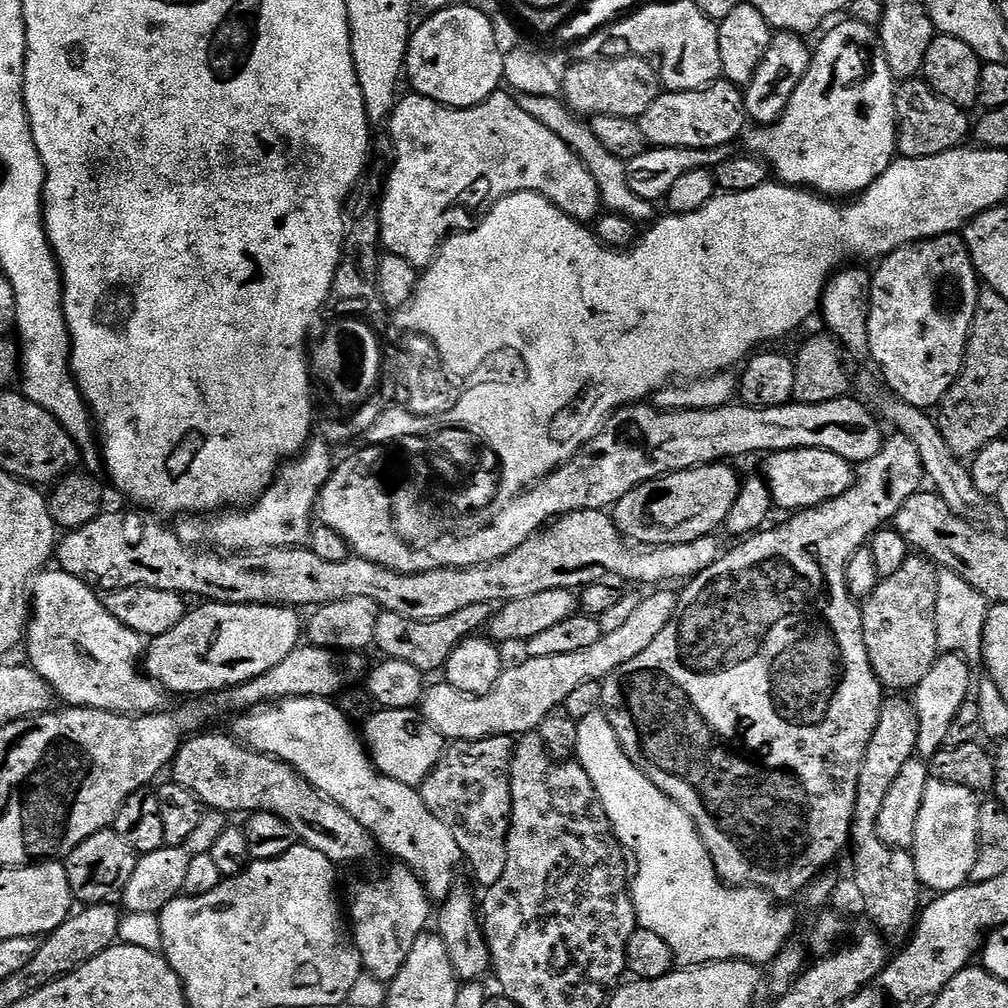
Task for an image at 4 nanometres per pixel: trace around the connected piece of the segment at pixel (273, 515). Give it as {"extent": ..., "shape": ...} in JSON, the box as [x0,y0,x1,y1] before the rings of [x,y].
{"extent":[174,438,334,554],"shape":[[[313,438],[308,441],[307,444],[304,445],[304,449],[301,450],[296,456],[292,457],[291,460],[280,465],[276,477],[272,479],[272,484],[268,489],[264,491],[260,495],[260,499],[255,501],[251,506],[245,507],[243,510],[221,510],[212,515],[204,515],[204,514],[188,514],[183,517],[179,521],[180,525],[175,525],[174,531],[177,536],[180,537],[181,542],[187,545],[191,545],[193,543],[192,540],[205,540],[205,545],[215,546],[217,549],[223,550],[228,554],[243,554],[246,552],[259,552],[265,548],[299,548],[301,546],[307,545],[309,543],[312,529],[314,527],[314,517],[316,516],[316,503],[318,502],[318,498],[320,497],[320,491],[326,486],[326,482],[332,476],[332,470],[334,467],[334,459],[332,460],[332,452],[333,449],[326,443],[322,438]]]}

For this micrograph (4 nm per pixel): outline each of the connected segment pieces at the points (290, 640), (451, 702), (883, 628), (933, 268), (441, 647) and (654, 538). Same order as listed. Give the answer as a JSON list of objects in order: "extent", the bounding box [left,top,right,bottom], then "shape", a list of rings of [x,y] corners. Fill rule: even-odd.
[{"extent":[142,602,302,698],"shape":[[[204,602],[201,608],[185,611],[182,622],[174,626],[174,630],[166,630],[166,634],[151,637],[142,660],[142,668],[149,680],[155,680],[165,693],[184,698],[204,698],[209,694],[237,688],[239,684],[258,678],[258,674],[266,674],[266,670],[274,670],[286,654],[290,654],[302,640],[302,616],[291,606],[278,604],[217,604]]]},{"extent":[418,590,677,741],"shape":[[[656,590],[653,596],[644,596],[638,610],[618,630],[601,634],[594,646],[578,650],[574,654],[550,654],[550,658],[528,656],[521,664],[505,667],[504,672],[494,682],[494,690],[484,696],[475,696],[454,690],[447,682],[439,682],[427,689],[424,699],[418,705],[423,723],[428,724],[445,741],[481,740],[487,736],[510,736],[519,738],[539,729],[542,718],[550,710],[563,706],[566,697],[578,686],[595,680],[604,681],[618,666],[626,666],[630,658],[638,658],[658,634],[662,626],[670,622],[676,609],[677,593]]]},{"extent":[862,554,941,692],"shape":[[[920,554],[909,555],[906,562],[902,562],[902,570],[897,570],[894,574],[883,577],[880,585],[874,590],[874,594],[870,594],[867,600],[862,604],[862,630],[864,631],[864,641],[866,642],[866,654],[870,654],[871,668],[875,672],[875,676],[881,682],[881,685],[892,692],[908,692],[916,689],[918,685],[926,678],[928,672],[934,666],[938,657],[941,655],[940,647],[938,646],[938,618],[936,611],[938,610],[938,570],[931,560]]]},{"extent":[868,234,982,409],"shape":[[[960,234],[936,236],[932,240],[908,244],[883,257],[878,267],[880,269],[872,276],[872,297],[868,303],[868,356],[880,367],[879,375],[891,395],[900,397],[910,406],[935,409],[964,365],[964,351],[968,335],[972,332],[982,287],[976,267],[972,265],[963,235]]]},{"extent":[375,604,494,674],"shape":[[[491,604],[465,606],[450,614],[450,618],[438,618],[434,622],[418,622],[410,618],[402,618],[402,614],[381,611],[376,627],[375,647],[384,651],[383,655],[390,660],[410,662],[410,666],[418,666],[425,674],[439,673],[445,662],[450,658],[452,649],[457,648],[462,641],[475,637],[476,632],[485,627],[492,619],[494,608]]]},{"extent":[618,462,742,548],"shape":[[[728,462],[704,464],[700,468],[671,472],[668,476],[659,476],[656,480],[647,480],[645,484],[638,485],[619,502],[618,527],[621,536],[636,546],[664,548],[667,544],[689,544],[703,536],[713,535],[717,531],[716,527],[719,524],[721,527],[727,521],[730,510],[734,507],[734,498],[738,498],[742,476],[732,467]]]}]

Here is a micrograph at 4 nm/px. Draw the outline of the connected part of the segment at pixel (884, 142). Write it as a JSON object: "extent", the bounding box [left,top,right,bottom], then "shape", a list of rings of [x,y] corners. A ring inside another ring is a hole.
{"extent":[755,18,897,198],"shape":[[[844,18],[837,28],[832,28],[820,40],[820,45],[815,45],[810,62],[810,70],[798,82],[798,90],[790,98],[786,110],[780,115],[775,124],[760,126],[756,131],[756,149],[755,155],[763,160],[765,165],[770,169],[771,175],[779,183],[791,184],[793,188],[807,188],[825,198],[855,198],[861,192],[865,192],[869,186],[875,182],[883,172],[890,167],[894,157],[897,155],[896,150],[896,89],[894,77],[890,66],[886,62],[884,52],[880,49],[880,37],[877,29],[870,26],[862,26],[862,22],[851,18]]]}

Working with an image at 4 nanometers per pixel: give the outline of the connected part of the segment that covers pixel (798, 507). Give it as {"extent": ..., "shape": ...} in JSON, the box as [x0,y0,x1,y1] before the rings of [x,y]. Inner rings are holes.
{"extent":[762,448,856,514],"shape":[[[799,448],[765,455],[762,475],[772,495],[772,503],[777,509],[785,508],[785,513],[795,514],[805,508],[817,508],[819,504],[830,502],[856,482],[854,466],[830,450]]]}

